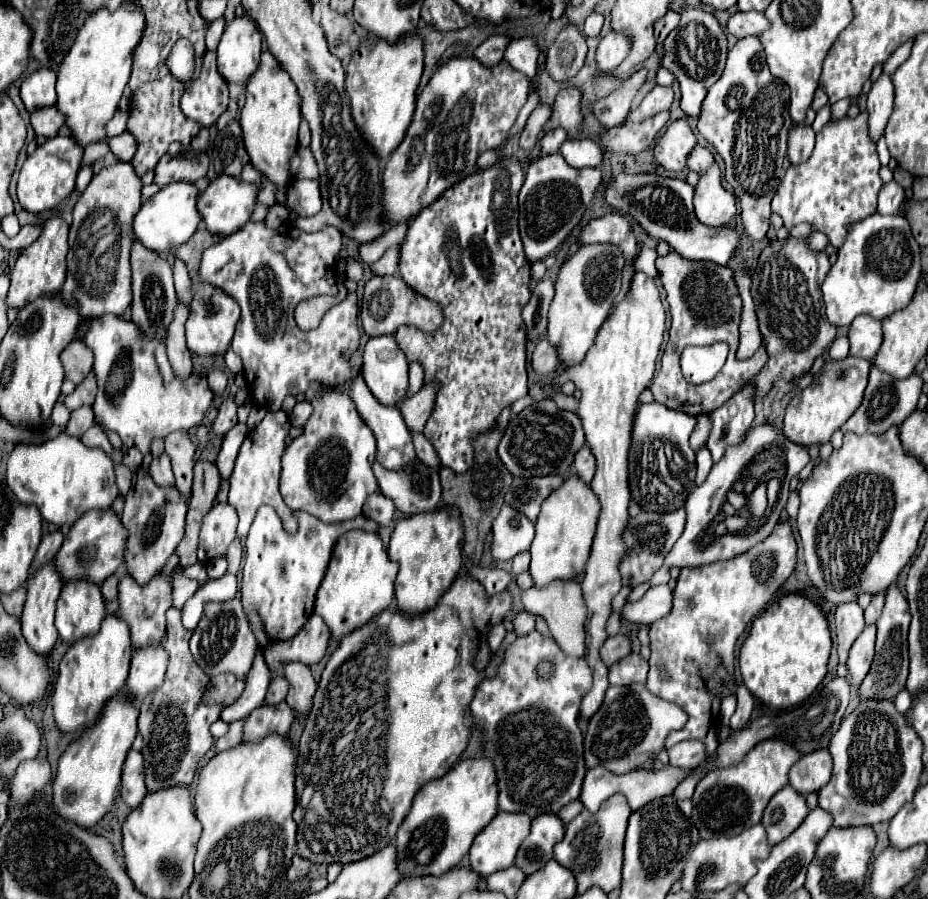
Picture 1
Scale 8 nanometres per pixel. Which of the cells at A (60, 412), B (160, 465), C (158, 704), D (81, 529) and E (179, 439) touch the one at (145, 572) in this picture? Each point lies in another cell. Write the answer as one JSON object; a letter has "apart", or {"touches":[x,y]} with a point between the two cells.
{"A":"apart","B":{"touches":[159,484]},"C":"apart","D":{"touches":[125,539]},"E":{"touches":[181,492]}}

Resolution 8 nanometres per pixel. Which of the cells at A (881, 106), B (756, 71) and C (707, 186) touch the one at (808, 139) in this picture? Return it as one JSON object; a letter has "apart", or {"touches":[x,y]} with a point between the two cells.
{"A":"apart","B":{"touches":[787,142]},"C":"apart"}

